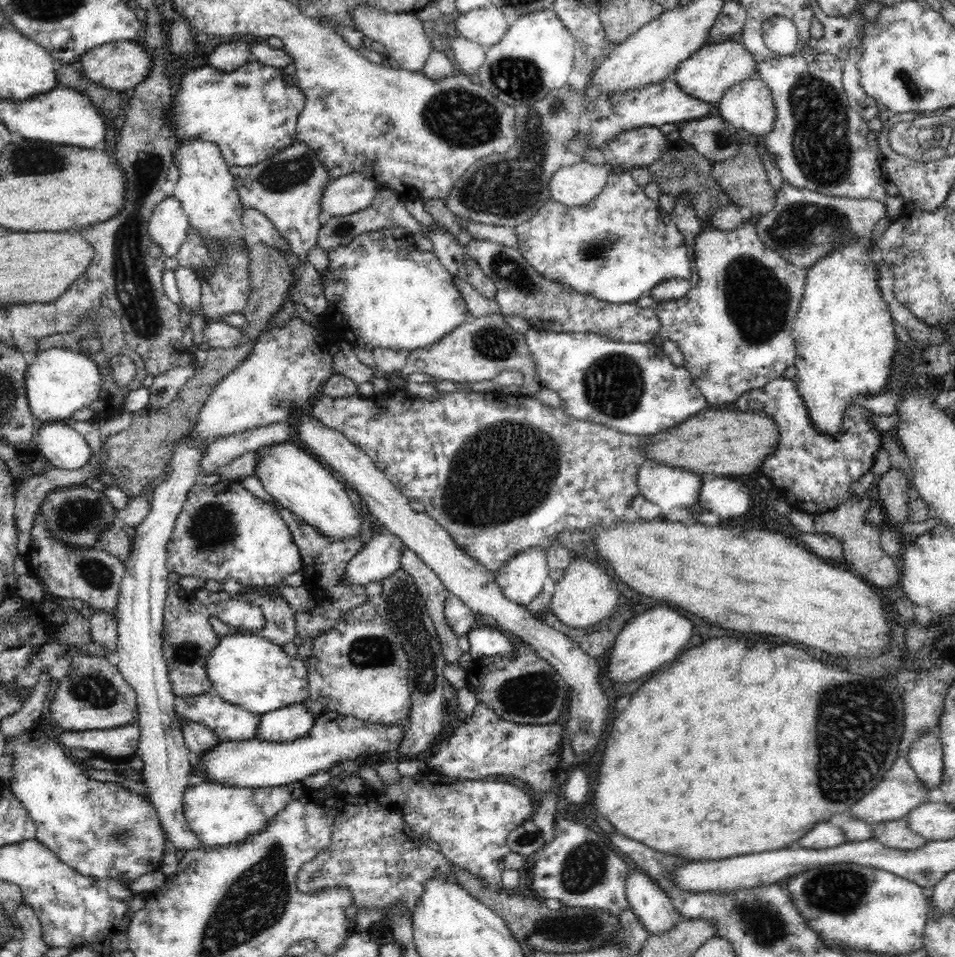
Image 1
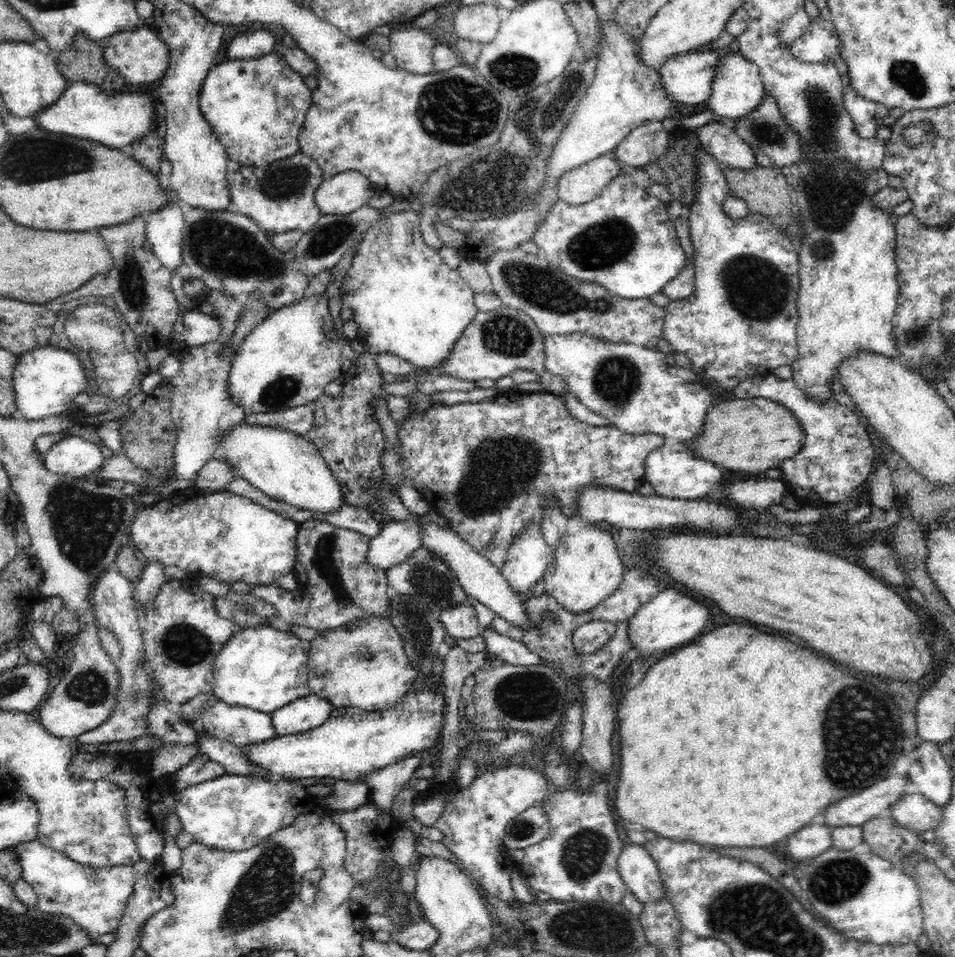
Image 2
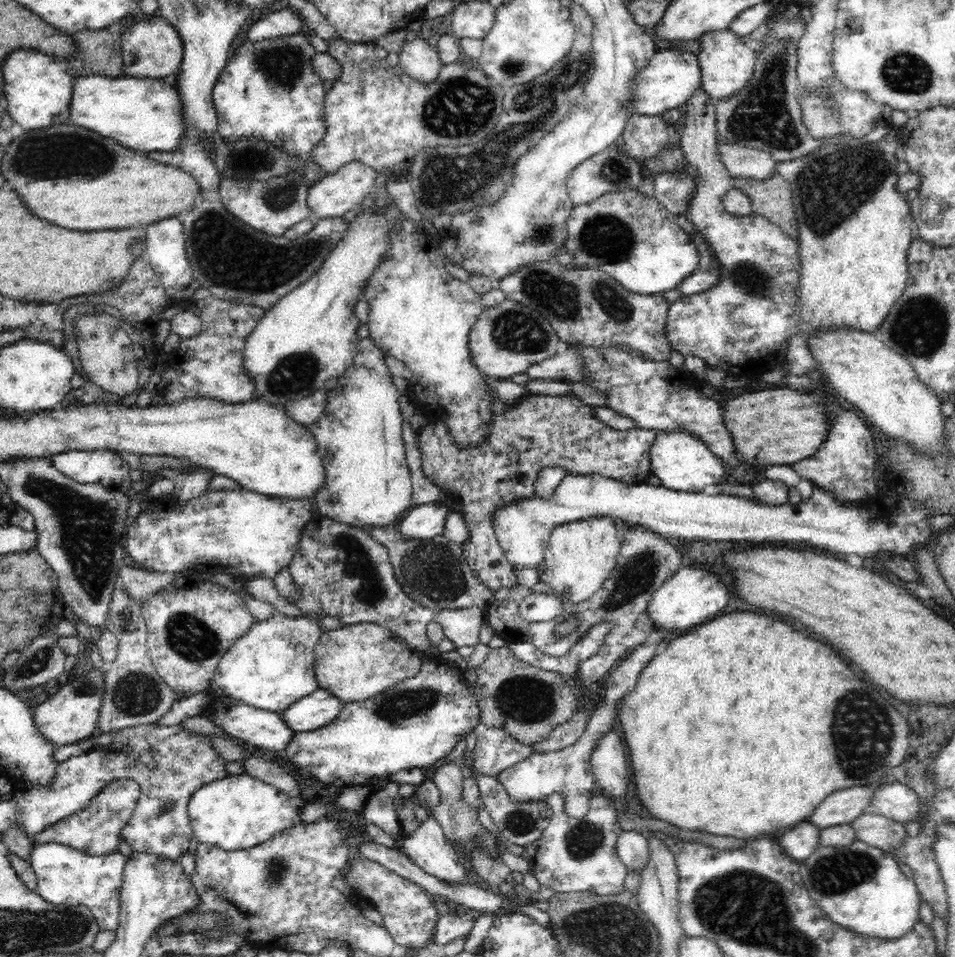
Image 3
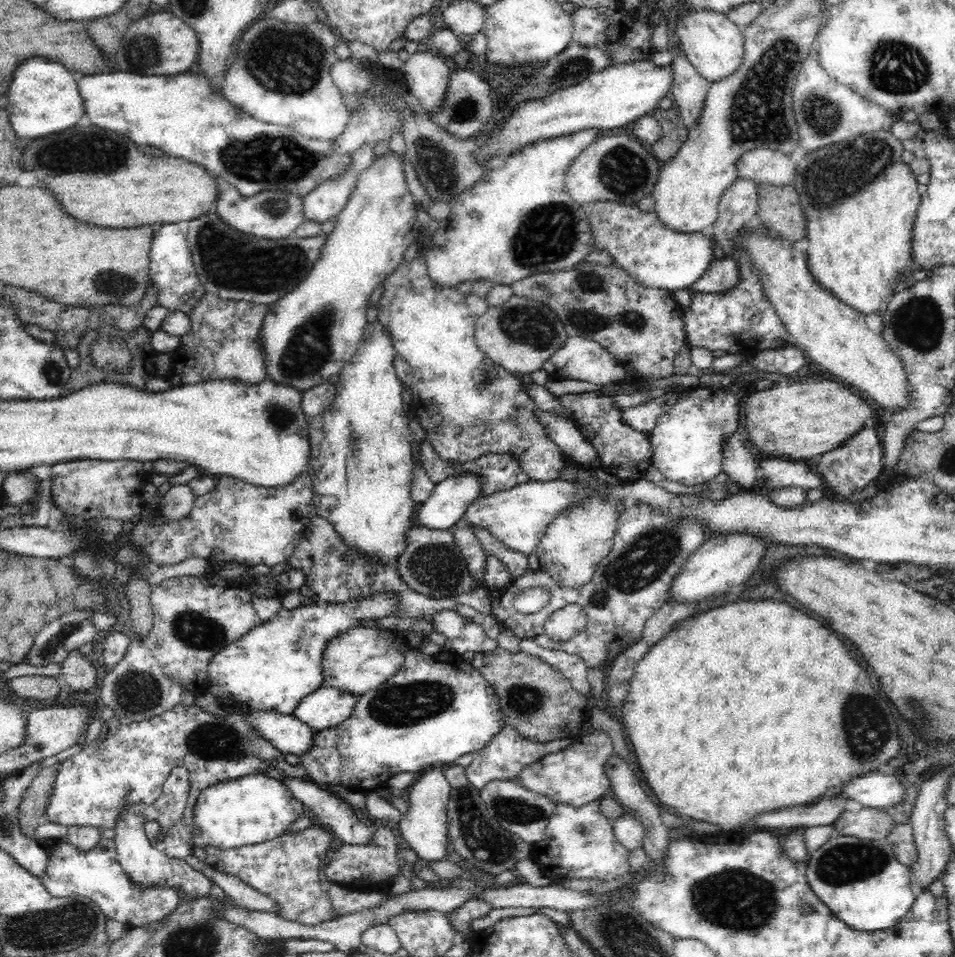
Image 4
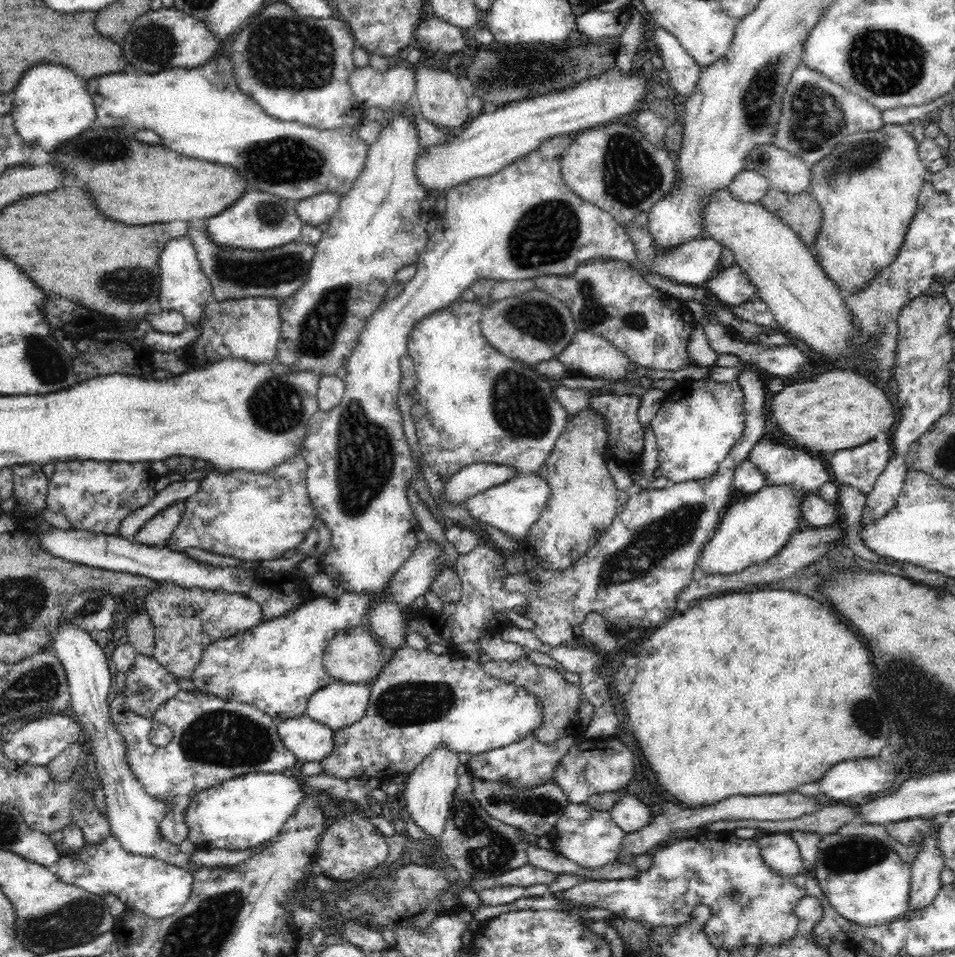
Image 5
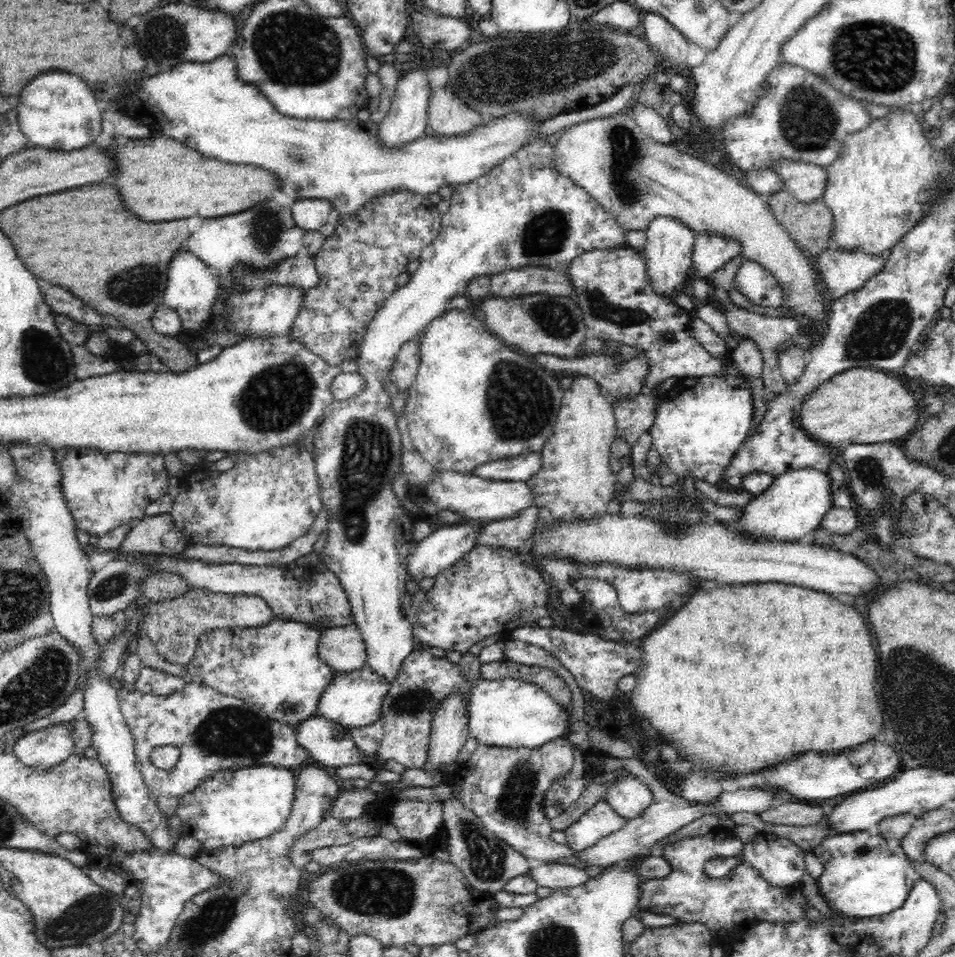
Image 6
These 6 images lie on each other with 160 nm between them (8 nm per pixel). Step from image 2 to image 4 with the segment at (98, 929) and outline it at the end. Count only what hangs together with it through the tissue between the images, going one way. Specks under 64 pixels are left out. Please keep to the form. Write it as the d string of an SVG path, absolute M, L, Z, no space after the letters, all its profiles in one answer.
M102 838L92 850L78 850L70 843L56 843L47 848L48 862L40 877L46 891L56 898L85 897L94 901L105 917L117 920L128 927L157 923L183 900L174 887L140 887L124 872L117 859L114 839Z

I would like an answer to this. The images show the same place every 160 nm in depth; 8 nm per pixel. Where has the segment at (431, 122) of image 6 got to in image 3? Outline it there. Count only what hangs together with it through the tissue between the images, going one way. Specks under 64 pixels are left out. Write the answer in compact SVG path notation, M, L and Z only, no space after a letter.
M421 36L402 45L399 63L399 68L405 74L424 85L435 81L444 65L437 50Z

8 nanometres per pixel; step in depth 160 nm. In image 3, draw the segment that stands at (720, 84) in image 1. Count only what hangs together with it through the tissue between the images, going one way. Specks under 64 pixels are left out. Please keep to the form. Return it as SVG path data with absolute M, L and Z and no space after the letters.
M669 48L664 52L657 52L650 58L648 66L645 66L642 71L638 71L636 78L629 83L626 108L633 116L662 116L662 113L666 110L684 104L692 96L692 92L700 86L703 86L703 84L696 54Z

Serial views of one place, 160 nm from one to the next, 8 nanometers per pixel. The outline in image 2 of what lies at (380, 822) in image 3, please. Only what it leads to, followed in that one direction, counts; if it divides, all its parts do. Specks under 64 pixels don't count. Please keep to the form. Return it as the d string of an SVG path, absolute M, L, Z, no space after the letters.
M412 754L412 758L405 758L398 764L388 766L378 772L365 776L365 782L370 786L372 803L379 806L379 812L383 816L392 814L394 798L400 794L400 790L408 785L413 778L415 770L420 768L424 754Z

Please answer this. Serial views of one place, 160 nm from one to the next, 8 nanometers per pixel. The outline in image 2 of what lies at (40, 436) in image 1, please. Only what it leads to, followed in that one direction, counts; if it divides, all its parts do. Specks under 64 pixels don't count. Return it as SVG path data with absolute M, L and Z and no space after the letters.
M69 435L51 446L44 461L48 470L78 479L97 473L106 455L101 445Z

